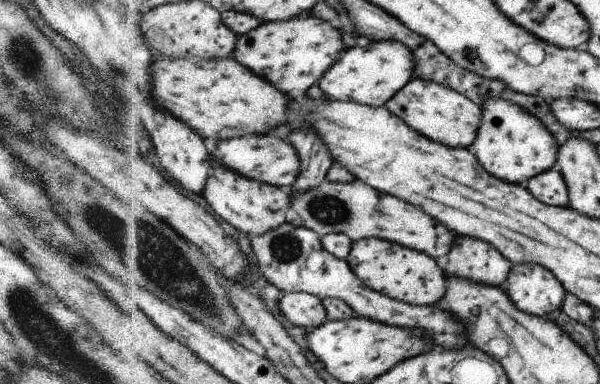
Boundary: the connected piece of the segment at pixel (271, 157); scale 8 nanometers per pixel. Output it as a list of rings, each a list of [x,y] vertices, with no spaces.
[[[254,135],[220,140],[217,146],[214,159],[247,177],[289,190],[302,175],[304,165],[298,147],[289,139],[281,139],[277,135]]]

